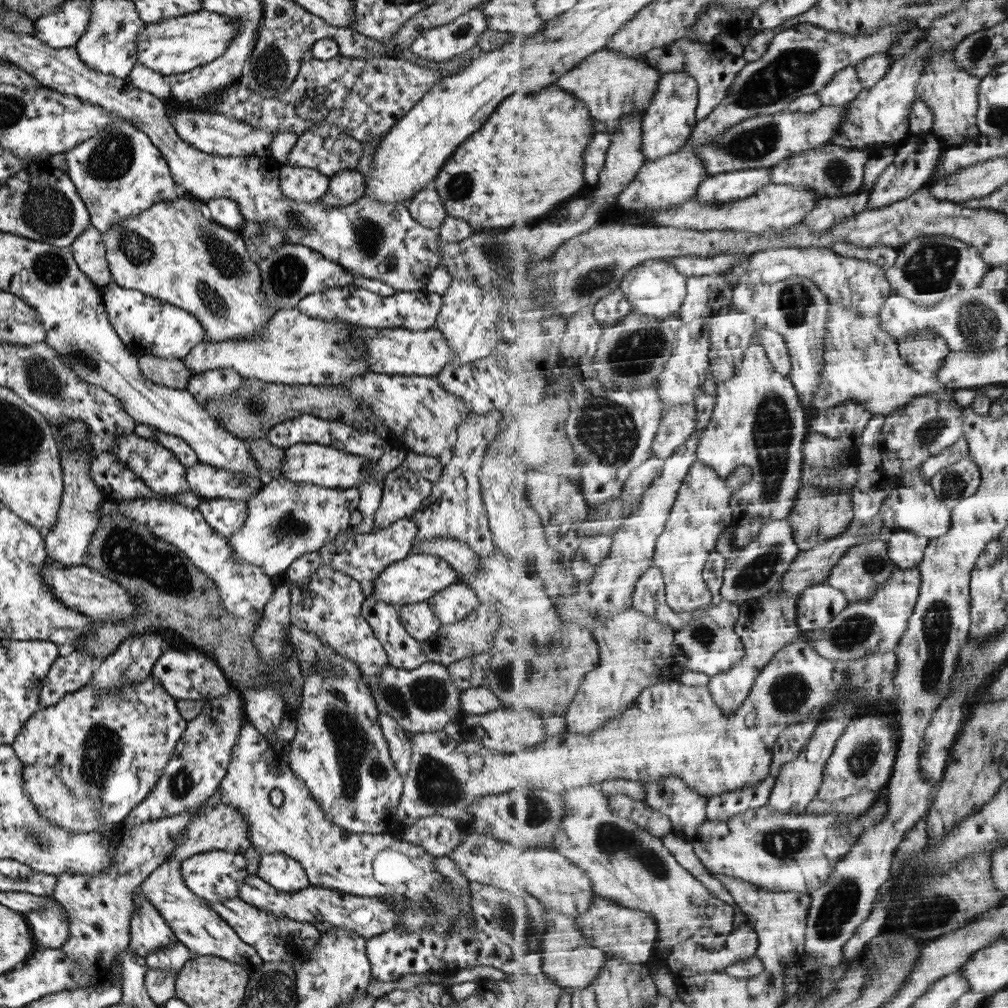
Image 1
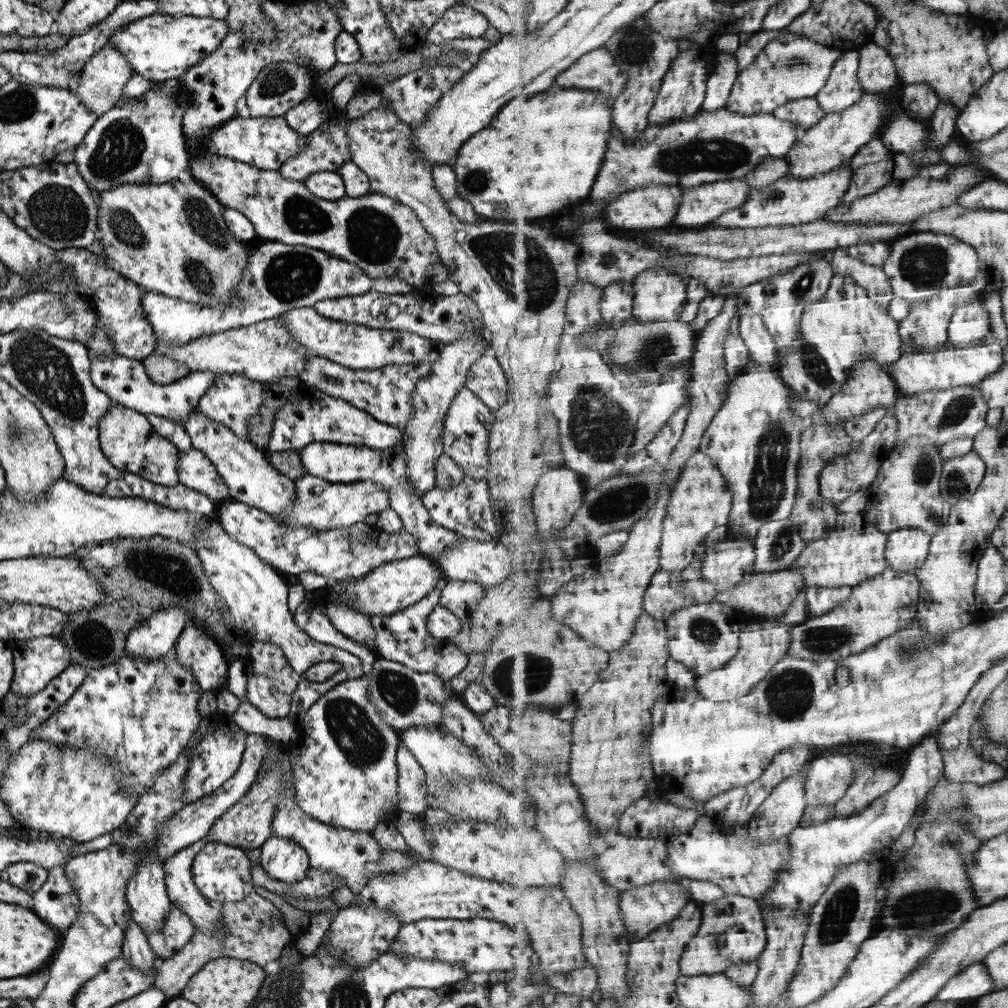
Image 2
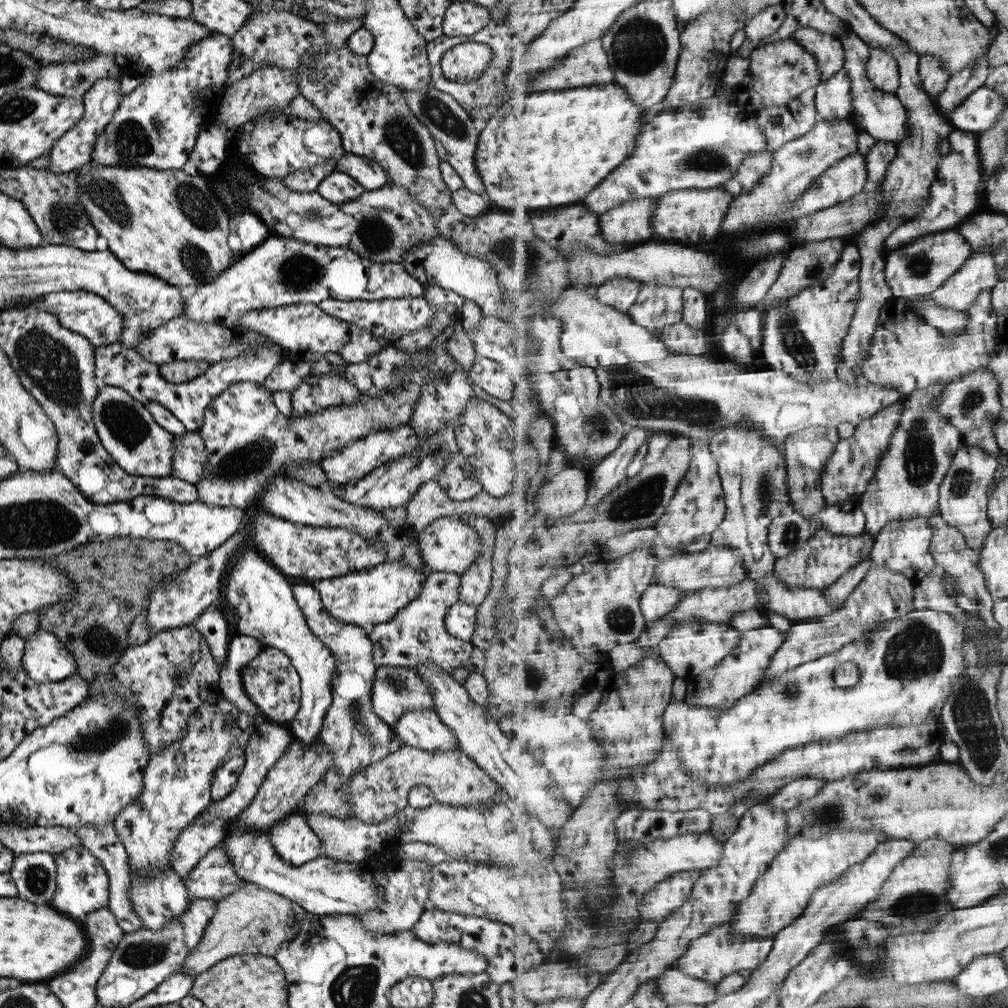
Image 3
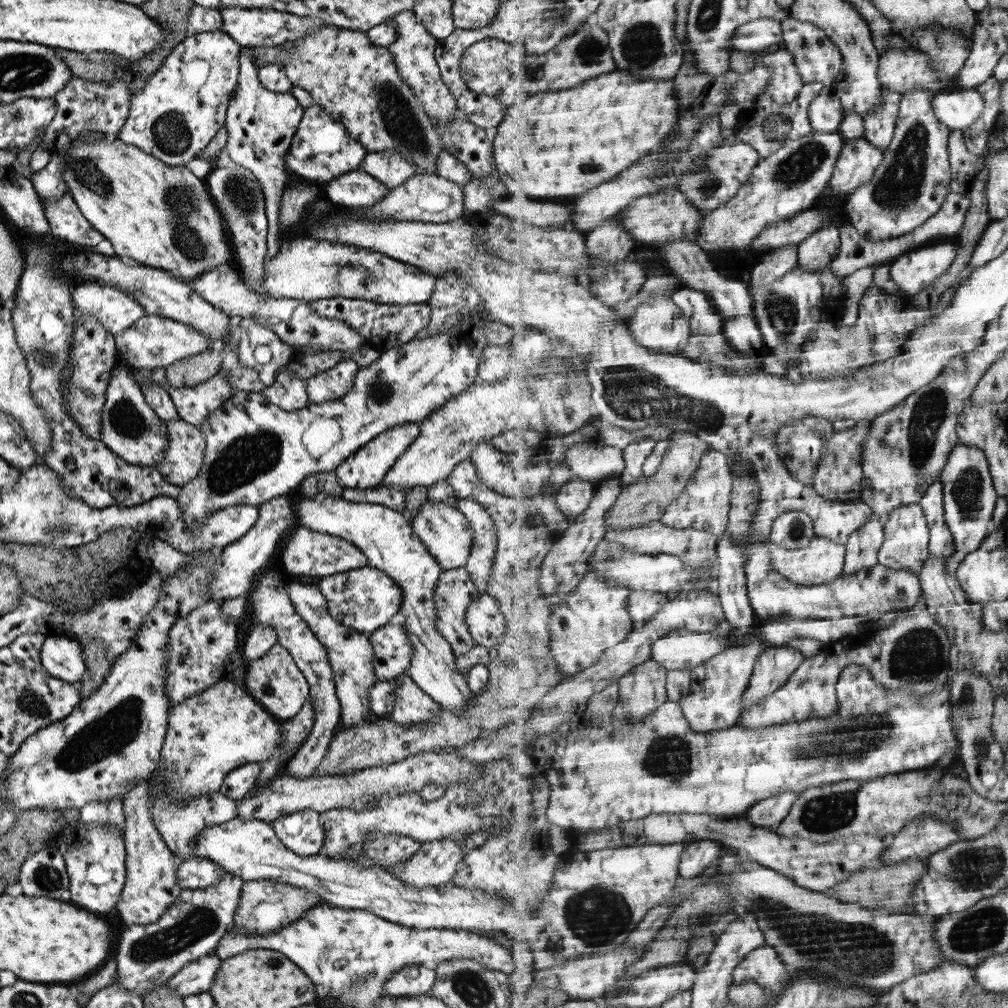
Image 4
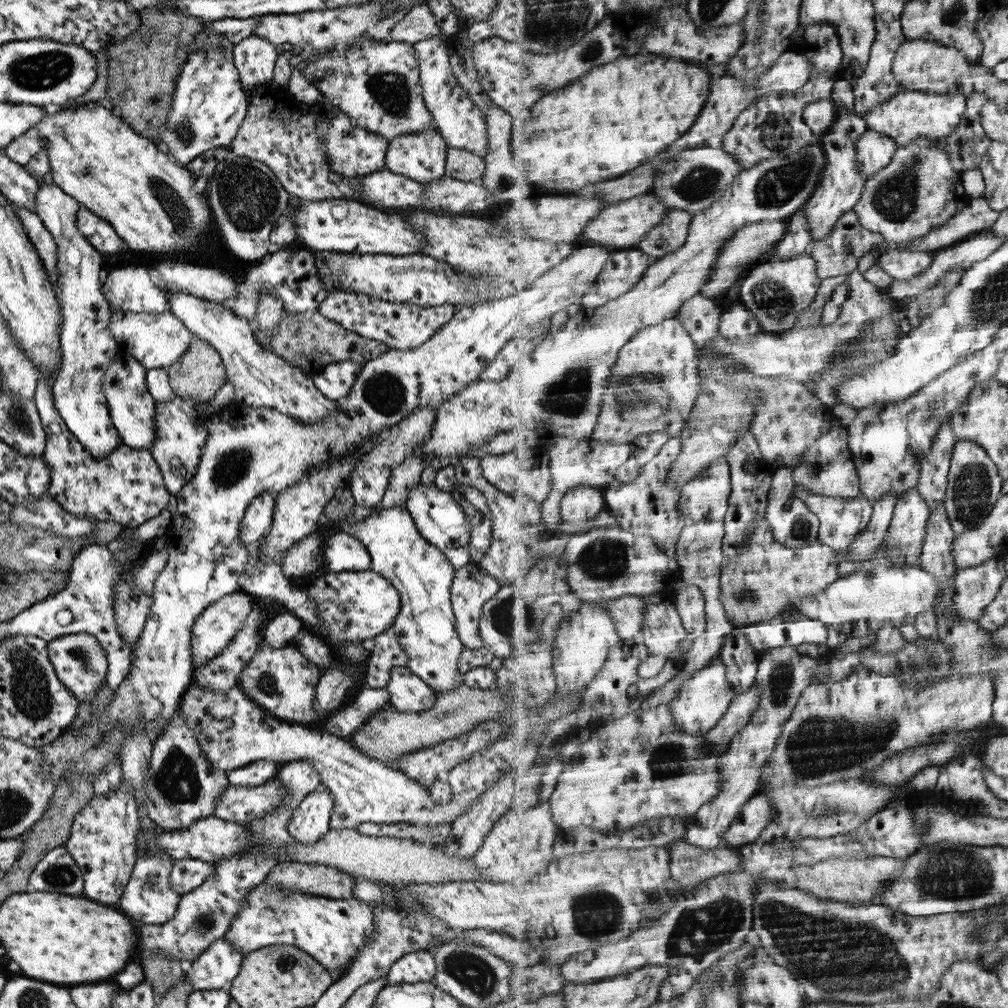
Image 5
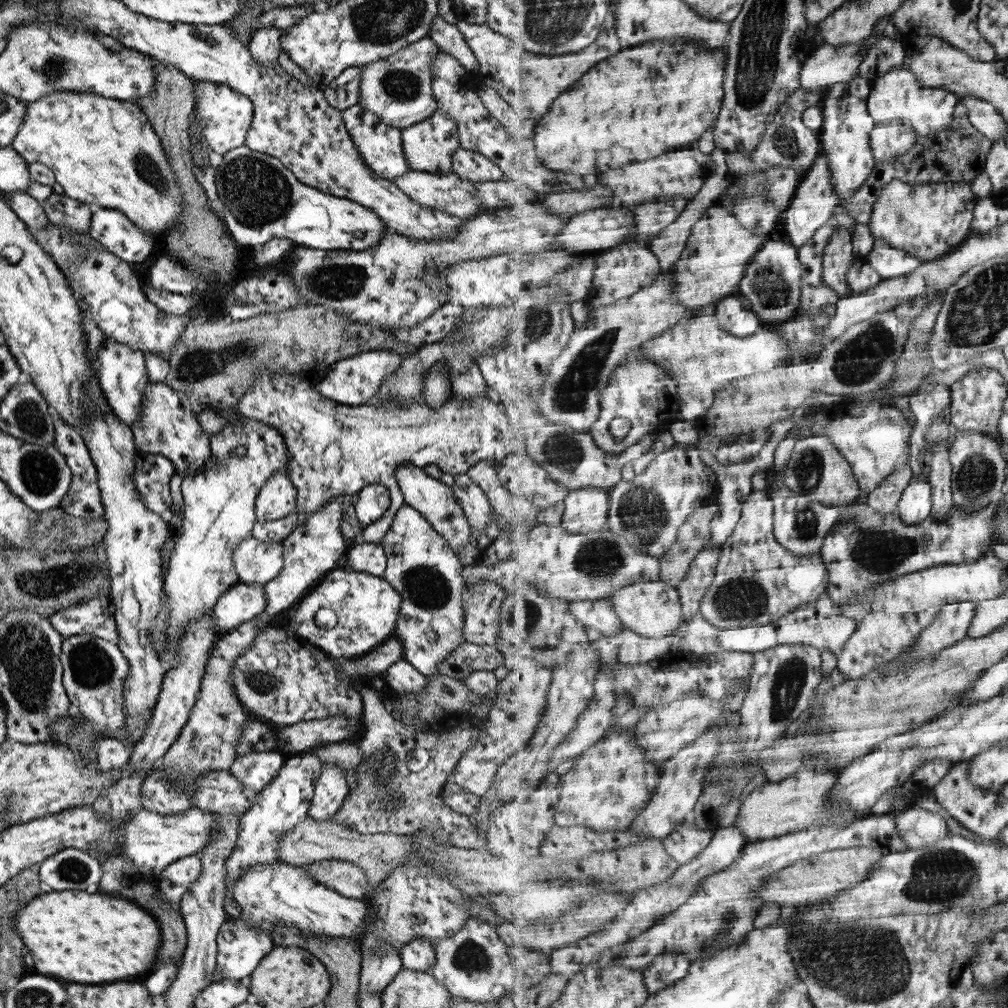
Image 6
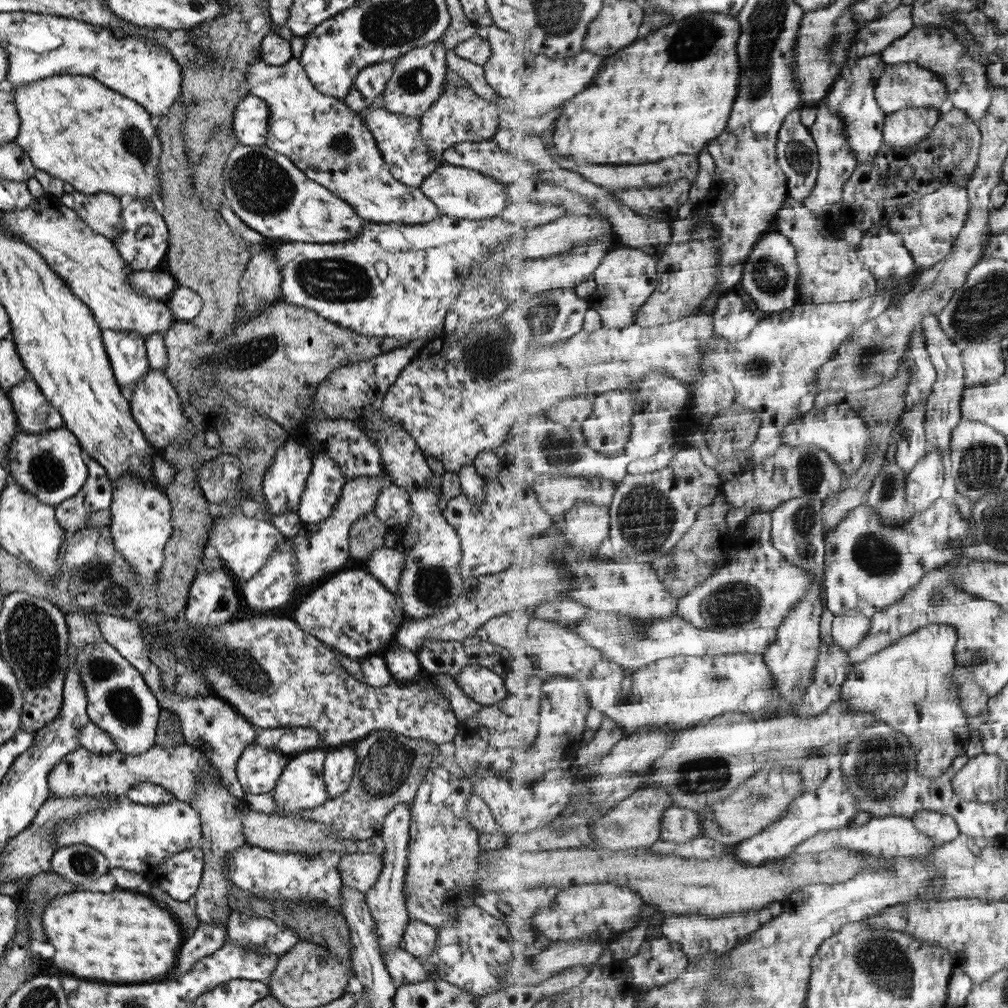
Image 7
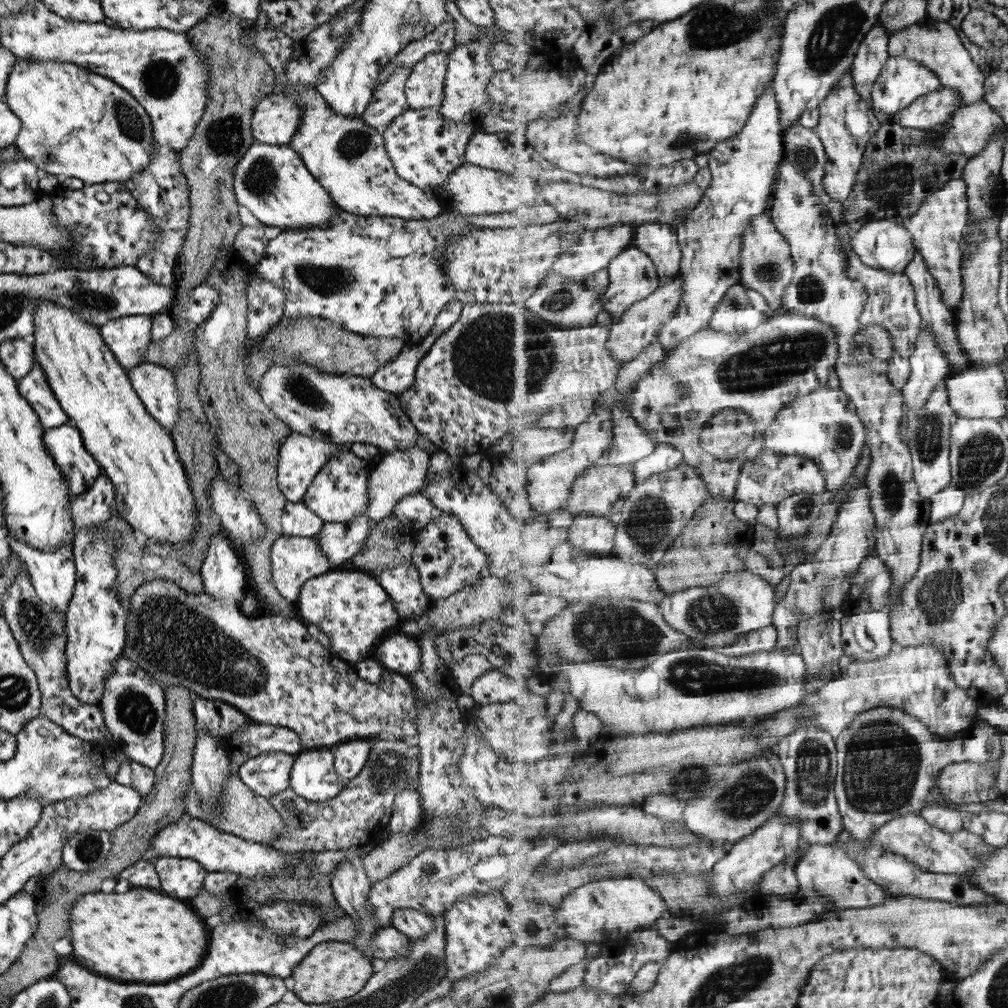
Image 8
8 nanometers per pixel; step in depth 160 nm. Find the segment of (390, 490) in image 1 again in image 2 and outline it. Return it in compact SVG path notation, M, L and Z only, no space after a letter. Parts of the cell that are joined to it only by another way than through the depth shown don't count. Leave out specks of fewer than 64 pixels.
M461 335L443 345L431 364L430 374L416 381L412 393L412 417L407 421L401 440L406 458L406 475L416 494L422 495L435 487L433 467L435 459L443 450L440 432L444 424L444 414L457 390L463 388L469 367L489 352L489 344L486 350L486 346L473 335Z

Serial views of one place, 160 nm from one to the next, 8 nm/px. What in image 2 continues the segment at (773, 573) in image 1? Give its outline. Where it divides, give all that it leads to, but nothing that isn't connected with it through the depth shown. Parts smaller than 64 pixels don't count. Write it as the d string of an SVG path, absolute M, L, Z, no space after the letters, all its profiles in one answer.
M789 519L761 526L756 534L753 575L782 571L794 564L808 543L799 536L799 527Z

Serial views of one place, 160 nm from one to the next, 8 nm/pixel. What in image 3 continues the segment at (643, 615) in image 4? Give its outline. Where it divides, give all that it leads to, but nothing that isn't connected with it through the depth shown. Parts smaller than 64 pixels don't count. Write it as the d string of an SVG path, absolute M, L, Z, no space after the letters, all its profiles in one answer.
M661 584L649 587L643 593L640 601L641 611L645 616L646 623L652 625L661 623L665 616L669 615L671 611L675 611L675 607L683 601L685 594L689 593L679 590L679 588L661 586Z

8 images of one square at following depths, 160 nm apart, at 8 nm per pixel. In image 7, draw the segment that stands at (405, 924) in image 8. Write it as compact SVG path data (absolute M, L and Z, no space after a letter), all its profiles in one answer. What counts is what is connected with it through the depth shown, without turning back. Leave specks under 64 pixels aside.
M409 920L402 934L401 947L411 956L423 961L435 948L436 929L422 920Z

